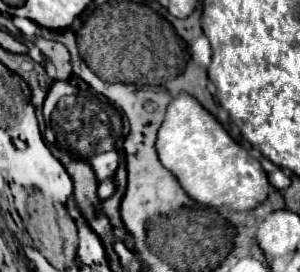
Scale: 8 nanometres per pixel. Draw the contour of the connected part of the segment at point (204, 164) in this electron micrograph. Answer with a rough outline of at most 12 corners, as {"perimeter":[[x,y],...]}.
{"perimeter":[[189,94],[167,108],[161,164],[193,200],[251,210],[257,158]]}

